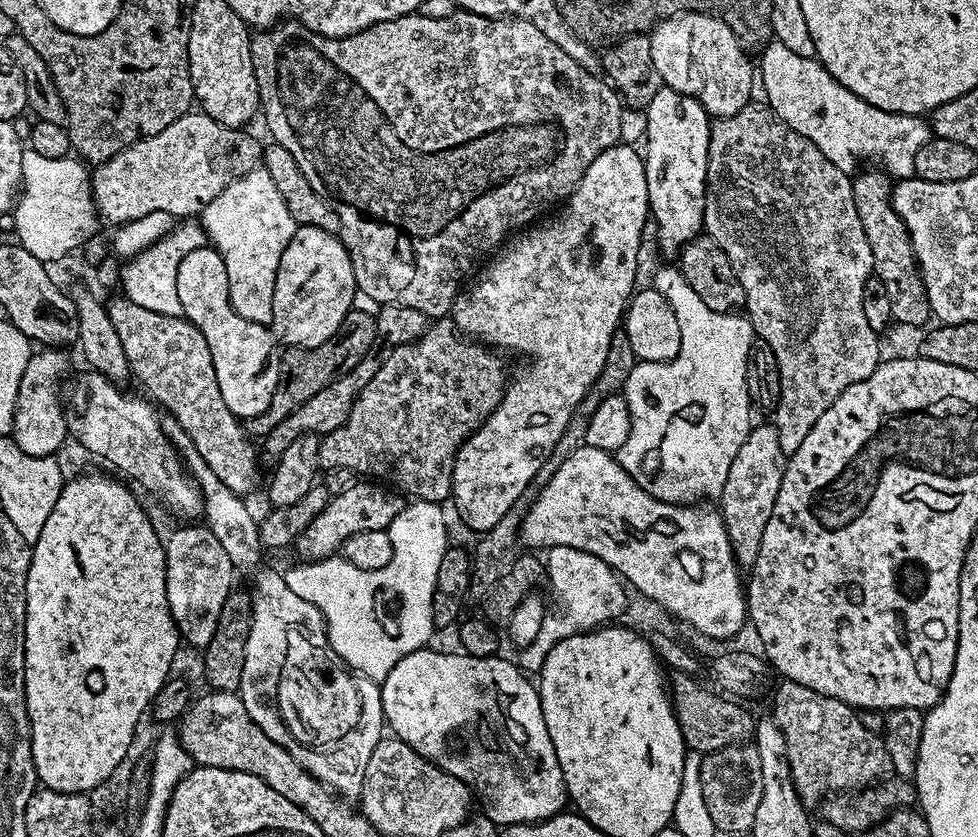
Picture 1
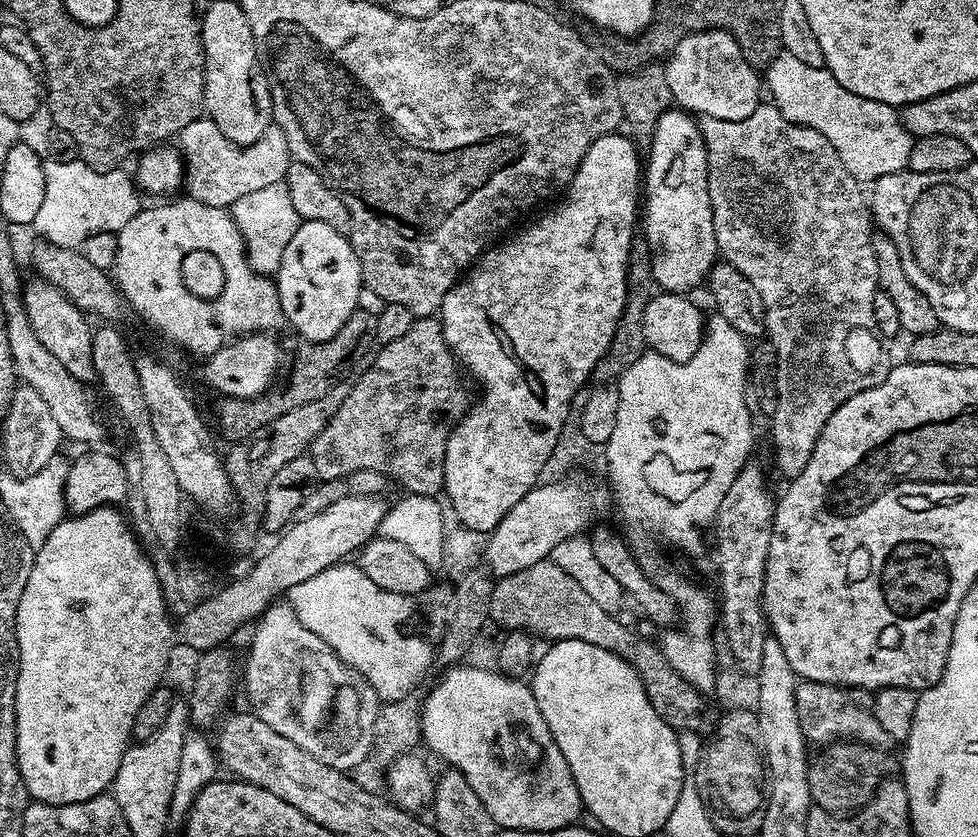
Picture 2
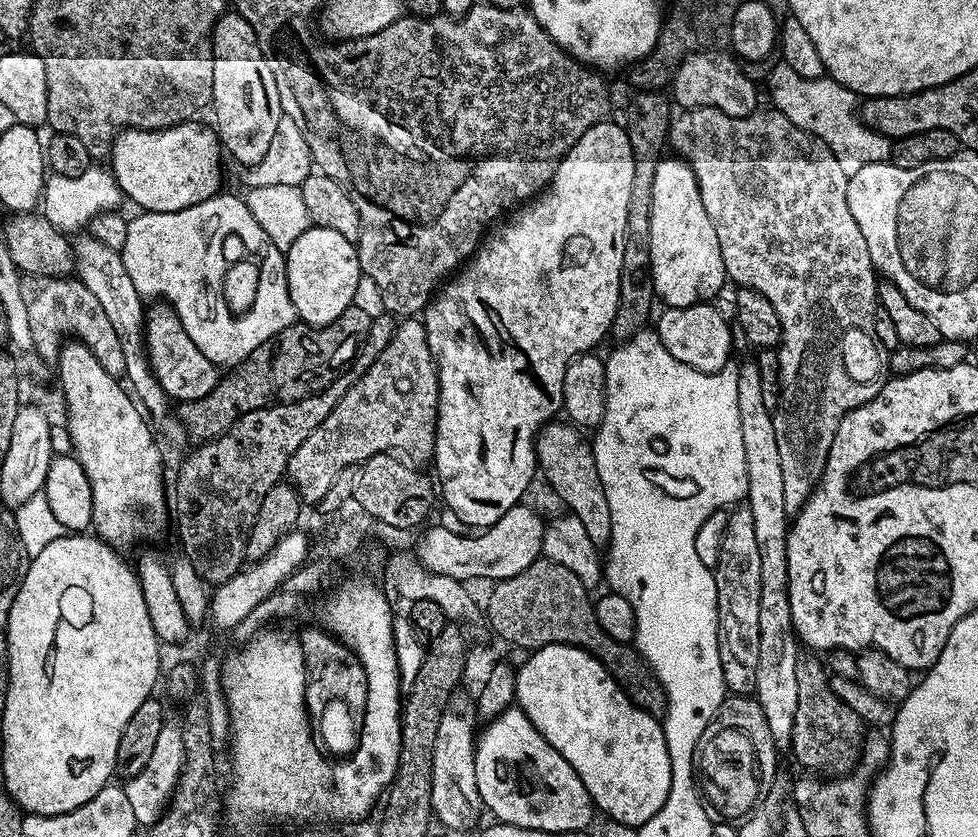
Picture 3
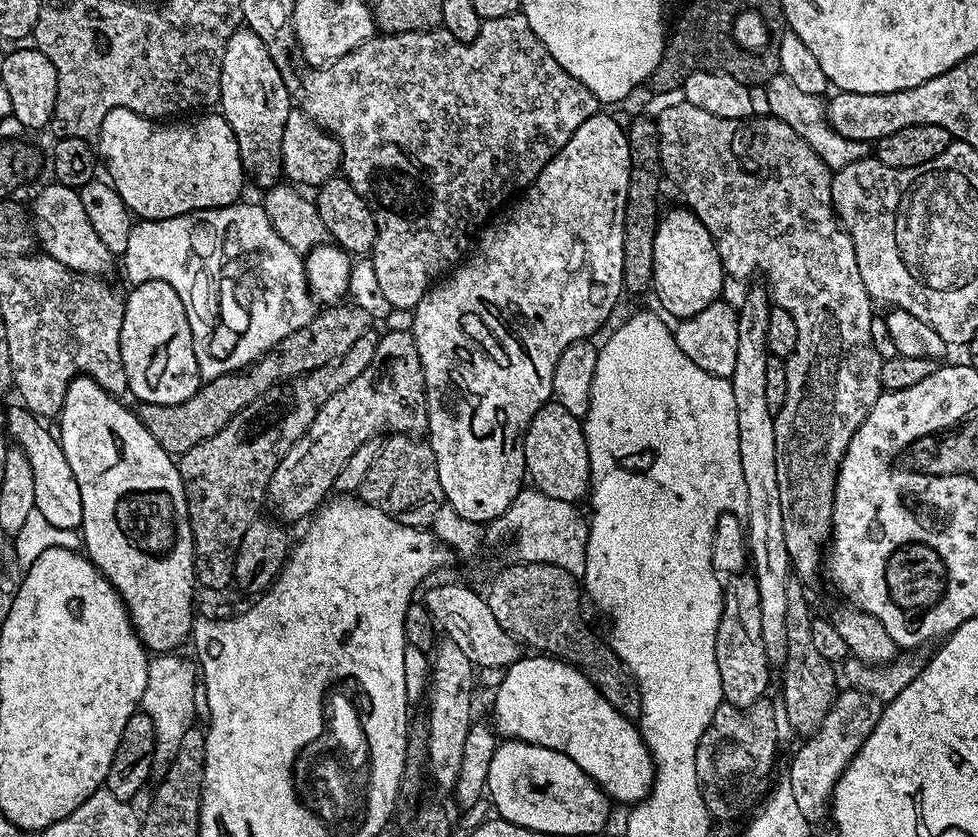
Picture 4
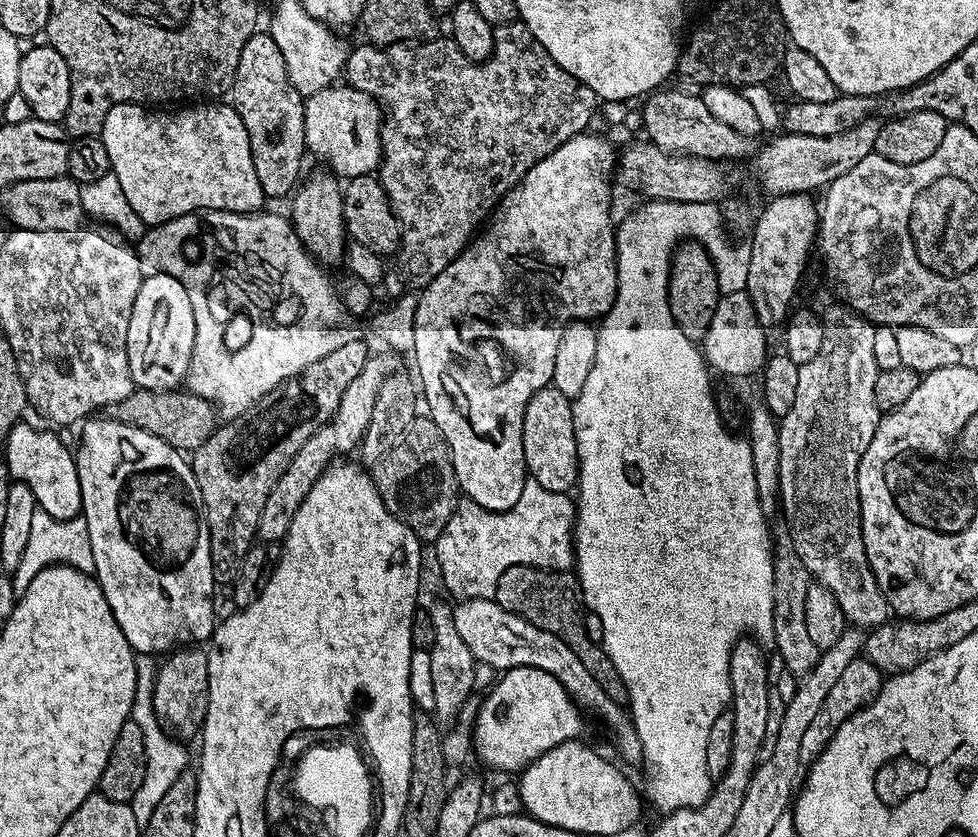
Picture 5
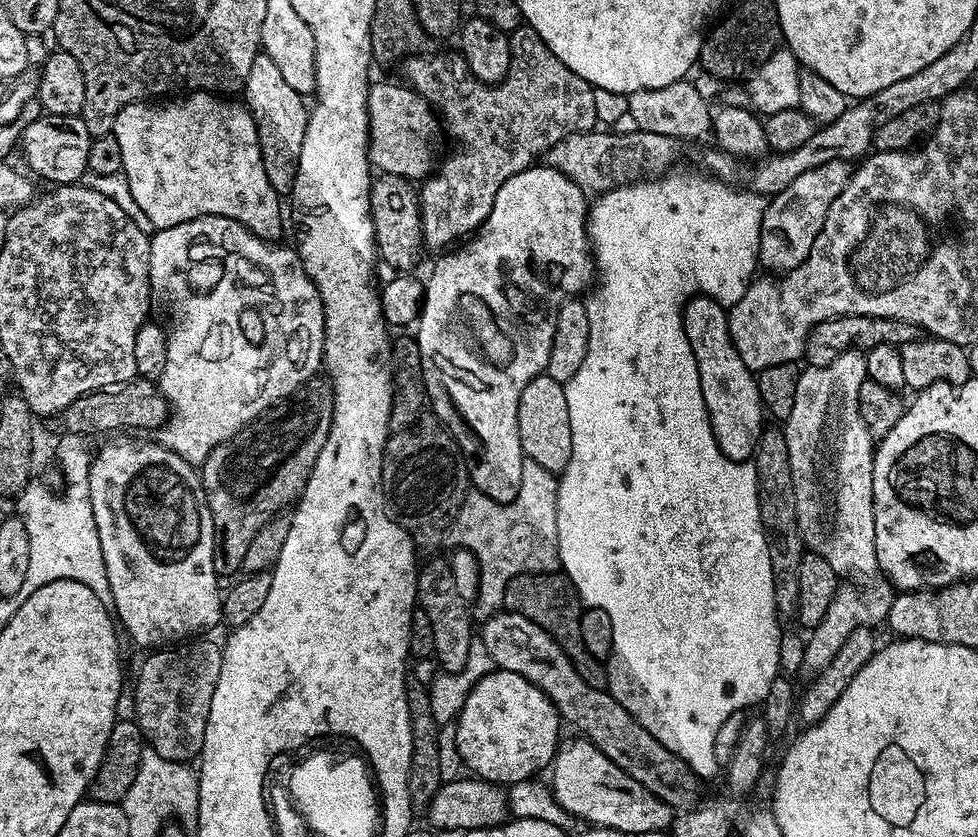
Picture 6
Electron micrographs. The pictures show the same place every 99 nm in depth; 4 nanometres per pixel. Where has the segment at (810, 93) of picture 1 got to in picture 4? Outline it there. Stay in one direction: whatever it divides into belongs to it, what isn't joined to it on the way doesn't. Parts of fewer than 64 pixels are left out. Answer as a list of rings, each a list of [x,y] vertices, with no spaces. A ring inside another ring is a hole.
[[[783,74],[776,75],[768,81],[763,92],[765,98],[768,99],[767,111],[771,115],[777,116],[782,122],[786,122],[786,126],[790,126],[790,130],[794,130],[794,134],[798,134],[798,138],[806,141],[822,158],[822,162],[826,162],[828,168],[839,170],[846,167],[847,164],[853,164],[856,160],[865,159],[869,155],[870,148],[867,143],[842,138],[842,134],[838,134],[838,130],[834,130],[830,126],[826,104],[821,97],[802,94],[802,90],[798,90],[798,86],[794,86],[794,82],[790,82],[790,78],[786,78]]]

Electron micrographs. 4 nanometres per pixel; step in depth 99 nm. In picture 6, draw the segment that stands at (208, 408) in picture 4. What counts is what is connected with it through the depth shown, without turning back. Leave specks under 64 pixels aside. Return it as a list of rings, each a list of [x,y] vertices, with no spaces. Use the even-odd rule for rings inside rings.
[[[137,378],[128,384],[86,393],[63,408],[58,414],[58,421],[67,435],[93,438],[92,436],[100,436],[103,432],[128,434],[131,433],[128,432],[131,428],[159,430],[168,421],[169,415],[168,400],[160,393],[159,387],[151,379]]]

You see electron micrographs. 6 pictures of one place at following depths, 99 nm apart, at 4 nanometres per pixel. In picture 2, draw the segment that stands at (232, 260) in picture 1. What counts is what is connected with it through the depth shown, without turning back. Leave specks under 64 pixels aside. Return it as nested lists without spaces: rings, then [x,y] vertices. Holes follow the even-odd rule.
[[[287,183],[262,186],[262,190],[242,194],[242,198],[232,204],[230,211],[232,220],[240,231],[252,271],[257,274],[276,273],[282,262],[282,250],[286,250],[286,242],[294,238],[294,230],[298,230],[302,222],[298,210],[294,210],[294,202],[290,202]]]

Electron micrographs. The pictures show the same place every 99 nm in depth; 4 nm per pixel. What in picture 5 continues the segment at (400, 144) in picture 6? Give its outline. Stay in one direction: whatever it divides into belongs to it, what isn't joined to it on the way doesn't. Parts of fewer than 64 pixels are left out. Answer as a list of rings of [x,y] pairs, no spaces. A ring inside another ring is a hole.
[[[340,82],[306,97],[304,147],[311,155],[313,152],[328,160],[329,166],[333,168],[329,169],[341,177],[367,176],[379,169],[382,159],[382,136],[378,131],[381,124],[382,108],[377,97]]]

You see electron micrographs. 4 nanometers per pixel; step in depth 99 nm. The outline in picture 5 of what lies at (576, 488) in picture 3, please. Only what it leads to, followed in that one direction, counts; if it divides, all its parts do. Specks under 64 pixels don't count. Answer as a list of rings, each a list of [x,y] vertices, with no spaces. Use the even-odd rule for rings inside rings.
[[[552,385],[535,392],[523,415],[524,465],[529,477],[546,490],[569,493],[579,481],[572,401]]]

